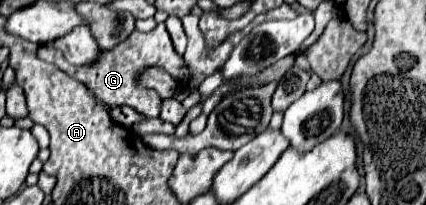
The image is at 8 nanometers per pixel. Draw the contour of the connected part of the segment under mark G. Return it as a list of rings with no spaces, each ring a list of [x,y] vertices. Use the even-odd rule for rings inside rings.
[[[159,23],[153,31],[149,33],[141,33],[141,31],[133,31],[121,45],[115,45],[109,51],[101,49],[101,57],[97,61],[93,61],[93,65],[83,65],[81,69],[77,69],[75,65],[69,65],[69,61],[65,61],[65,55],[57,49],[53,49],[51,45],[41,45],[39,47],[39,57],[43,61],[55,63],[59,69],[63,69],[67,75],[71,75],[73,79],[81,81],[83,85],[87,85],[101,101],[109,103],[109,105],[129,105],[135,111],[147,115],[147,117],[159,117],[159,109],[161,109],[161,97],[157,95],[155,89],[141,89],[137,85],[137,73],[143,67],[151,67],[151,65],[161,65],[165,67],[167,73],[171,73],[171,77],[175,77],[177,81],[187,81],[189,79],[189,69],[183,61],[183,57],[173,49],[173,41],[169,41],[169,33],[165,29],[163,23]]]

